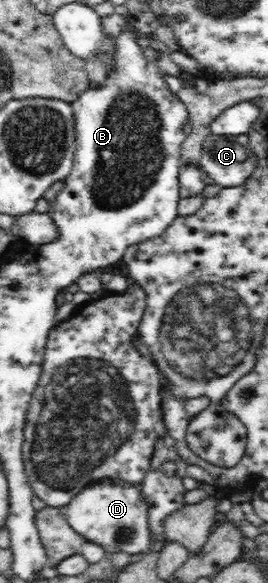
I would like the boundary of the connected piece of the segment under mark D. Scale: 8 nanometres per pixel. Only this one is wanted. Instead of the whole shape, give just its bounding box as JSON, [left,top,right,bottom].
[36,479,153,563]

